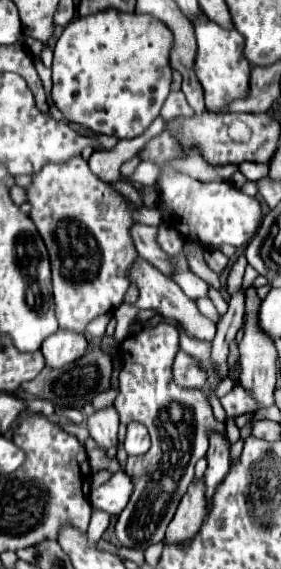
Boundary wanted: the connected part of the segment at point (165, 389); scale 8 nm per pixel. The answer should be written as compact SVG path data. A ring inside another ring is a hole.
M161 323L153 329L143 329L137 335L129 335L119 345L119 353L123 353L121 375L119 375L121 391L115 399L115 409L117 409L123 425L131 423L131 421L139 421L149 429L151 449L141 457L127 459L125 471L131 477L135 489L129 499L129 505L119 515L119 521L115 525L115 535L123 547L139 549L141 553L145 553L149 545L163 541L165 529L171 523L171 519L179 507L179 501L187 493L187 487L193 479L195 463L201 457L205 457L205 453L207 453L207 427L215 425L211 407L207 407L207 403L199 403L199 399L195 399L195 389L183 391L181 387L175 387L175 383L171 379L171 365L173 365L177 351L179 351L179 331L173 323Z

